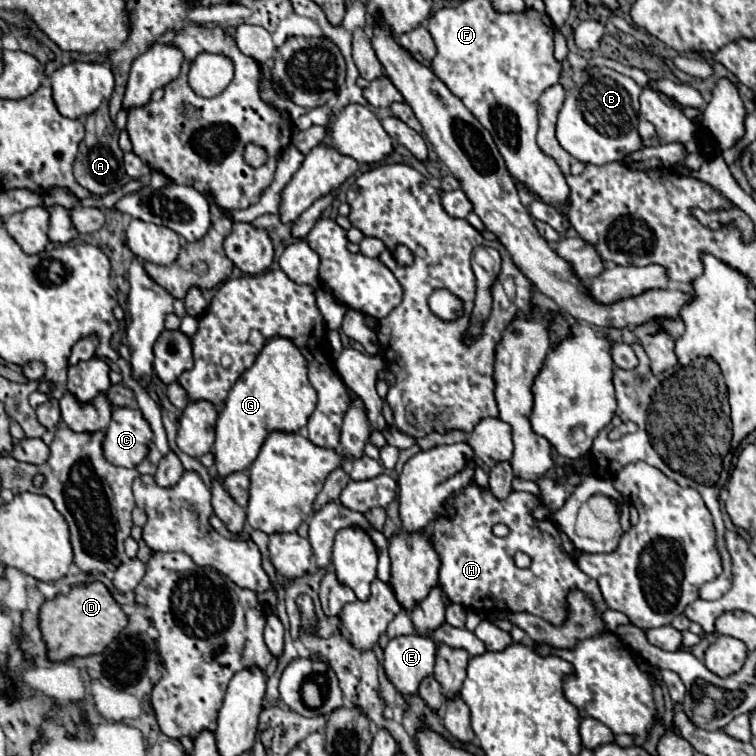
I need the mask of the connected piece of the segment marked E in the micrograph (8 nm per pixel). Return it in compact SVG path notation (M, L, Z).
M418 634L398 636L384 650L384 674L402 698L418 692L420 682L434 670L436 644Z

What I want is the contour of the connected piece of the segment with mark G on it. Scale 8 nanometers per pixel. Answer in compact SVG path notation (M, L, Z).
M272 338L272 342L268 342L258 354L254 366L238 378L216 422L212 454L220 478L250 468L258 458L264 440L272 432L292 434L308 424L308 418L316 410L316 390L312 390L306 372L306 362L300 350L296 350L286 338Z

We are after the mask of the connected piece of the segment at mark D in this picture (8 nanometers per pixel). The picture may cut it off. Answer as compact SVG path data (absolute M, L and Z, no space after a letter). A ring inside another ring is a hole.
M100 582L74 586L68 594L44 602L40 608L40 632L48 648L48 660L52 662L104 652L106 646L126 628L126 624L126 614Z

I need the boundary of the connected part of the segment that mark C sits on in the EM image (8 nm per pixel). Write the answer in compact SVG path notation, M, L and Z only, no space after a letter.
M114 408L102 442L104 456L116 466L136 468L148 456L152 438L150 424L144 420L140 410Z

